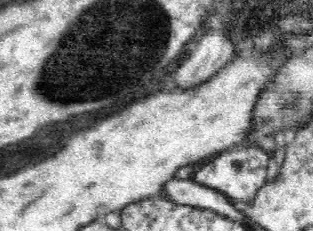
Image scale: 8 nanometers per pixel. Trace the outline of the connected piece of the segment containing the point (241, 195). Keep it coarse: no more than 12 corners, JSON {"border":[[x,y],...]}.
{"border":[[238,147],[205,162],[191,180],[231,203],[267,182],[270,152]]}

